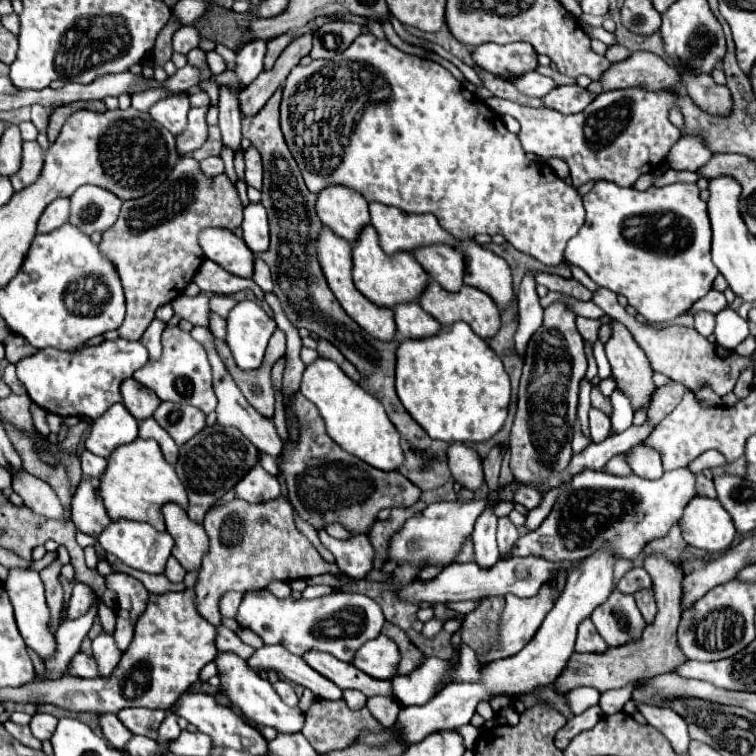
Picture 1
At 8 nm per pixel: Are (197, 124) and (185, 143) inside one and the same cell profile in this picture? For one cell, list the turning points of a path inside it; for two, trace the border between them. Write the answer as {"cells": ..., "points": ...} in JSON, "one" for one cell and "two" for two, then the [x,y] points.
{"cells":"one","points":[[197,139]]}

